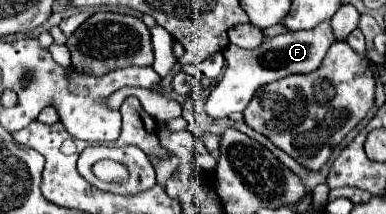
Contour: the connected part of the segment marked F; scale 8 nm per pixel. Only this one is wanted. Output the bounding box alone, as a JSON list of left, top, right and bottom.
[203,21,335,117]

